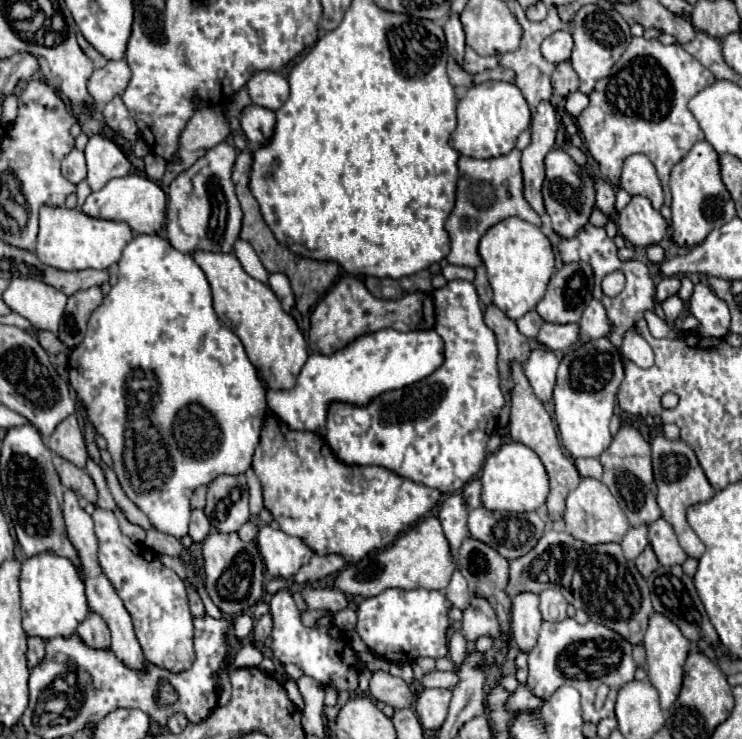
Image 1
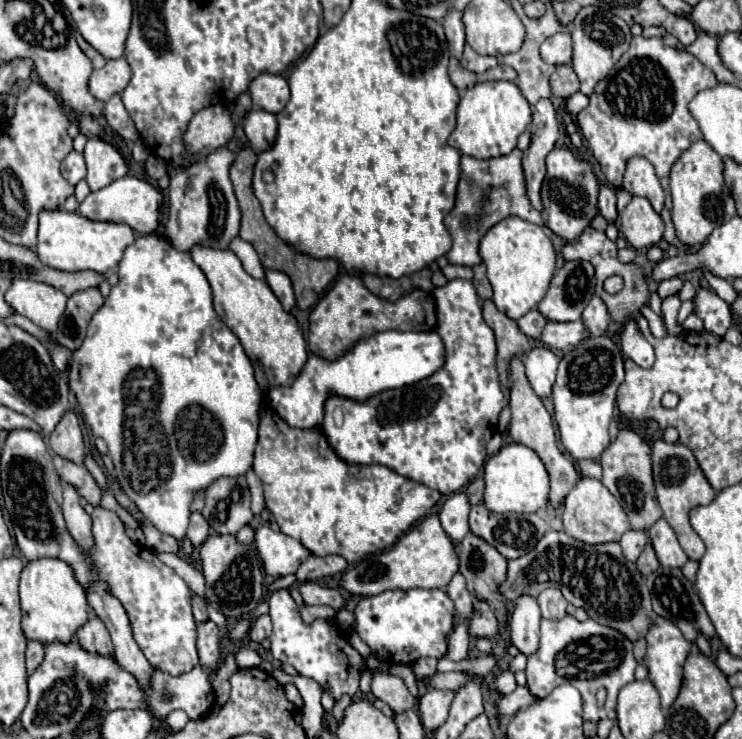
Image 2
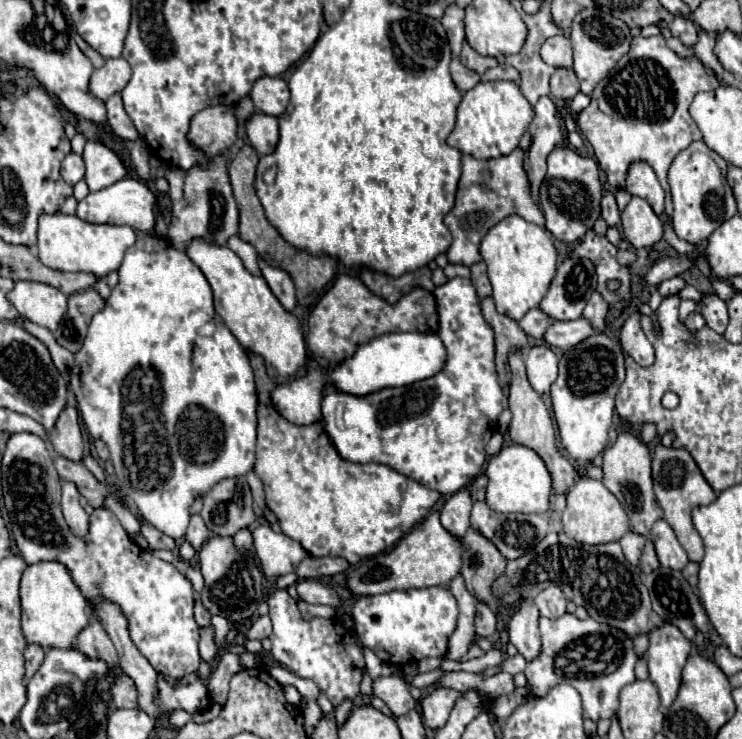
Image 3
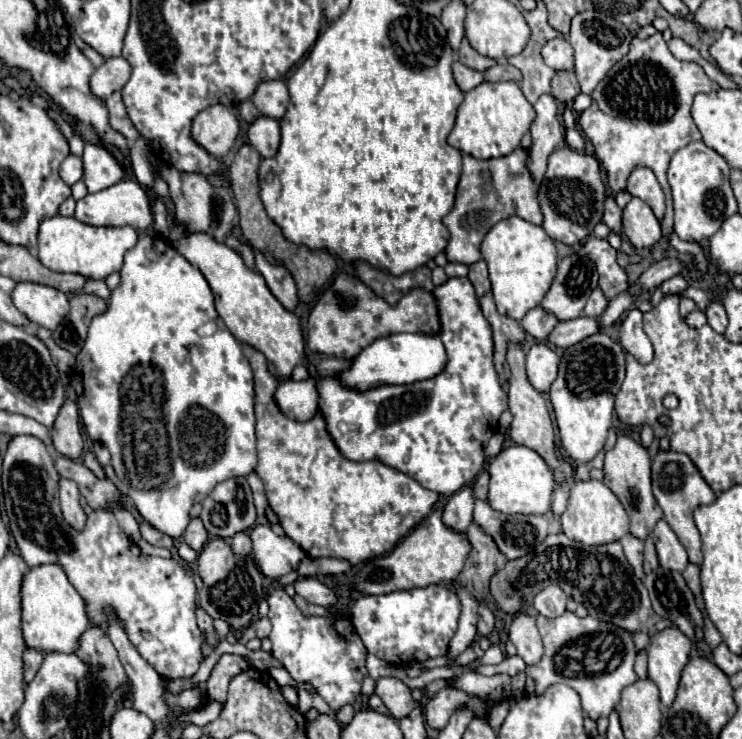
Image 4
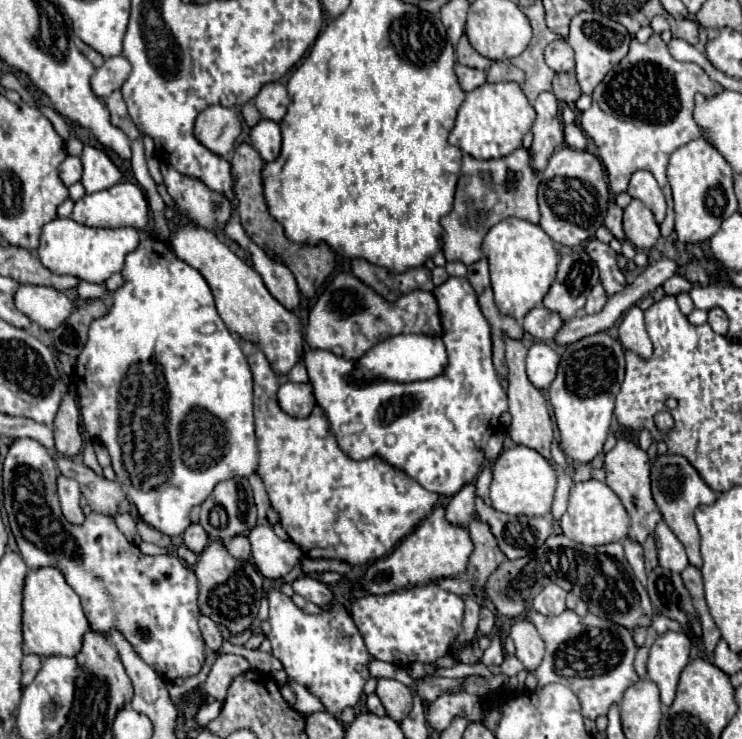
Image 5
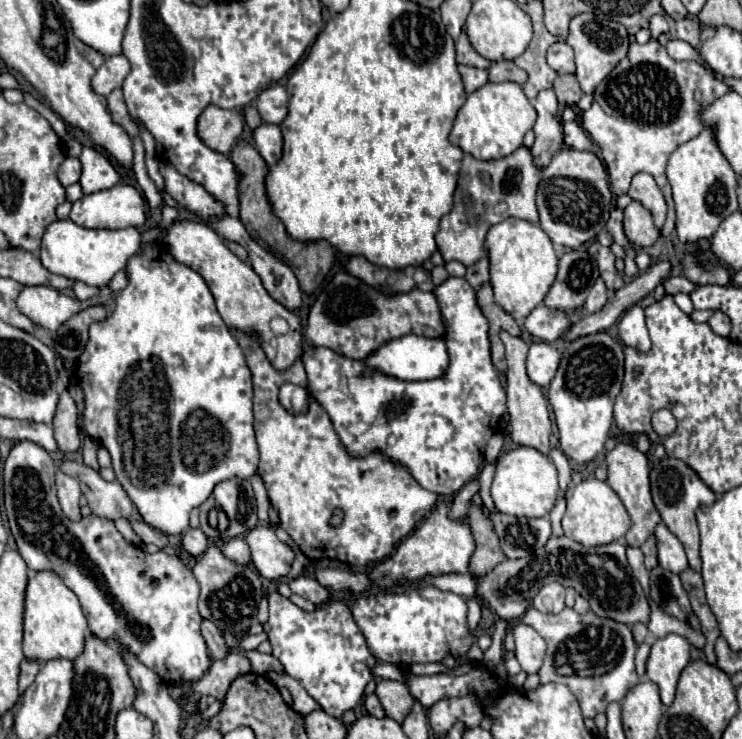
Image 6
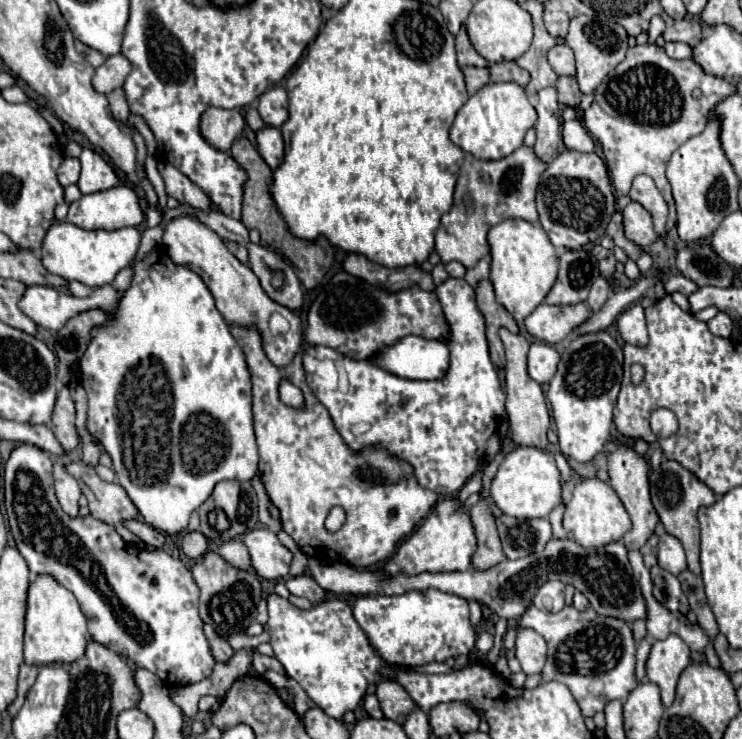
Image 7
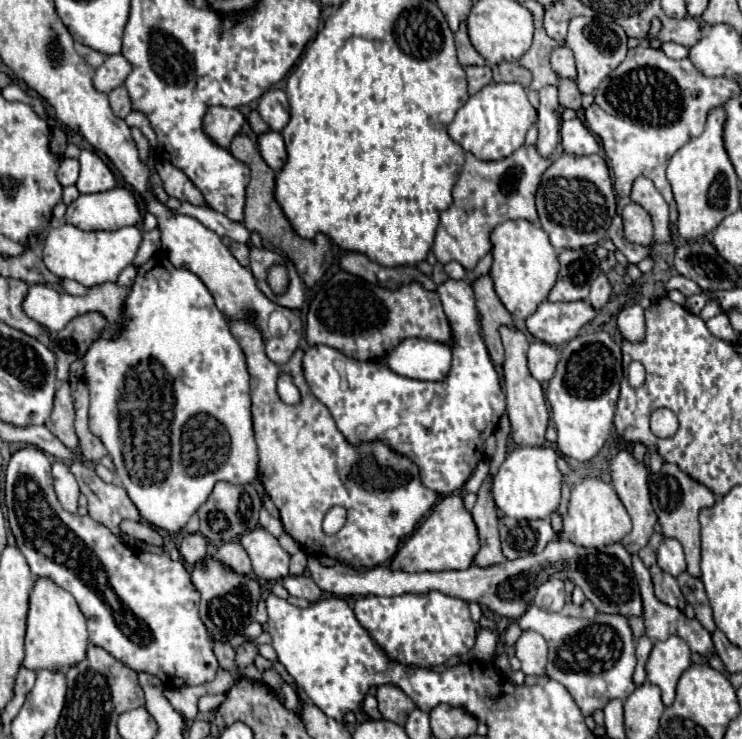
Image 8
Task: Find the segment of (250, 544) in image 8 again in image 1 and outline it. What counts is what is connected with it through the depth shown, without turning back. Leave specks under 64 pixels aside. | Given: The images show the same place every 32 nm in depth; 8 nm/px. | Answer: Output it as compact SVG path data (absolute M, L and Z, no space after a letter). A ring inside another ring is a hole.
M262 526L258 532L258 548L264 558L266 570L270 576L290 578L300 566L308 564L314 556L312 548L304 544L304 540L288 536L282 530L274 530L270 526Z

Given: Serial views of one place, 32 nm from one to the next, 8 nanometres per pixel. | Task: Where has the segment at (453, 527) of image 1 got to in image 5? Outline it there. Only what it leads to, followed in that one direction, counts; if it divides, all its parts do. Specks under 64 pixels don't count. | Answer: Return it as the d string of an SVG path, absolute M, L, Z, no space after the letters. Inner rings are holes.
M466 484L446 506L446 520L454 526L466 528L474 514L474 484Z

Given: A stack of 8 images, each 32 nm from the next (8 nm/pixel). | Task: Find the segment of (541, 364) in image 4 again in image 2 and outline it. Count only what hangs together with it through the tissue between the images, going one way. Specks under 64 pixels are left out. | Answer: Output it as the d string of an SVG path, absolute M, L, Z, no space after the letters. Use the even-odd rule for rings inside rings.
M546 346L534 348L526 354L524 358L526 366L526 376L530 386L540 398L548 398L552 394L552 386L556 380L556 368L558 368L558 358L554 352Z

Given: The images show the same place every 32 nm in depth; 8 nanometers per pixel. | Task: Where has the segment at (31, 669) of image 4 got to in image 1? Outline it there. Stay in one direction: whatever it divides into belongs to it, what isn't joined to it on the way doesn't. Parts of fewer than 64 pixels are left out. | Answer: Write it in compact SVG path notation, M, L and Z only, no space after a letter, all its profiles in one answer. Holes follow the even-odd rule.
M38 636L28 638L28 666L34 668L42 658L44 658L44 640L40 640Z

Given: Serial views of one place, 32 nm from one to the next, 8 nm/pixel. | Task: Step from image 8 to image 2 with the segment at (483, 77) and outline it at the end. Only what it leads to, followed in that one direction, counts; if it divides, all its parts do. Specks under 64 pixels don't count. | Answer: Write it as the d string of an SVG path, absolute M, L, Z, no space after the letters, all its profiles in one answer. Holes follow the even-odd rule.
M450 58L448 74L450 74L452 84L454 84L456 88L460 88L460 90L464 90L464 88L472 88L472 86L476 84L476 74L470 74L468 70L464 70L456 58Z

